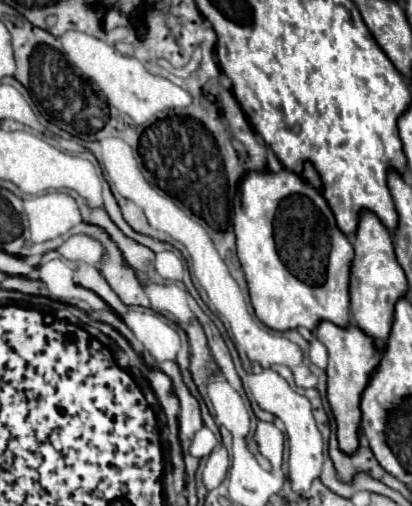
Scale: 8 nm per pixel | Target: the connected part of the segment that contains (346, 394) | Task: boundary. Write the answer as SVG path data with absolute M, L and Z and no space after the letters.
M321 320L315 328L315 336L319 342L327 346L329 364L327 364L327 400L331 404L333 416L337 420L339 446L343 452L355 452L359 446L357 430L359 430L359 392L363 392L363 384L367 384L367 372L379 364L379 348L371 336L367 336L361 328L347 324L337 326L333 322Z

